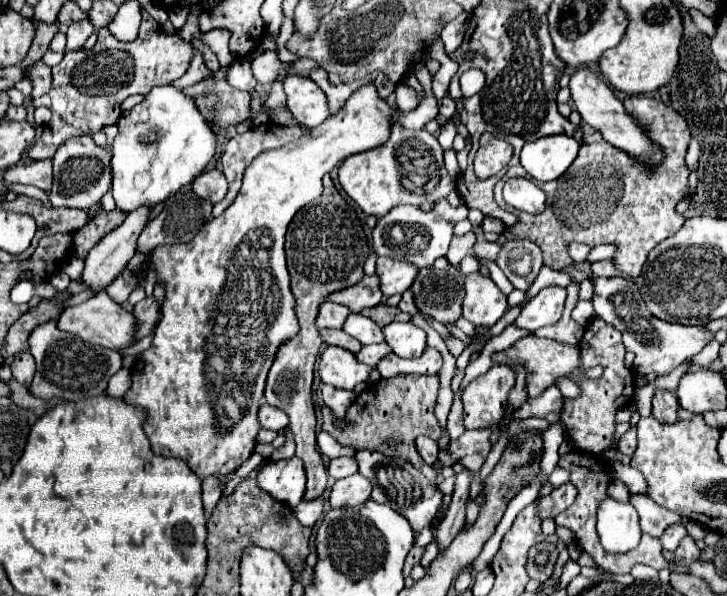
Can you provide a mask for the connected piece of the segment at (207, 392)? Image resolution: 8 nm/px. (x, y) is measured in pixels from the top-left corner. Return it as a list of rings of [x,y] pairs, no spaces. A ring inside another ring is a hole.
[[[368,82],[368,84],[360,86],[348,98],[346,106],[342,106],[342,110],[338,110],[338,114],[328,116],[326,122],[312,128],[308,134],[302,134],[302,138],[298,138],[298,142],[290,142],[290,146],[282,146],[282,148],[266,150],[266,152],[258,154],[258,158],[254,158],[250,162],[250,166],[246,168],[242,188],[240,188],[236,200],[224,210],[224,214],[220,214],[220,216],[212,218],[210,222],[206,222],[206,226],[202,226],[202,230],[194,236],[192,242],[158,246],[158,250],[154,250],[154,254],[150,254],[150,262],[154,264],[154,270],[156,270],[156,282],[164,284],[162,318],[160,318],[160,324],[156,326],[154,344],[140,354],[140,360],[136,360],[136,364],[132,368],[132,388],[128,390],[124,402],[130,404],[130,406],[136,406],[136,408],[146,408],[146,422],[144,422],[142,428],[144,428],[144,434],[148,436],[148,440],[152,442],[154,454],[176,456],[176,458],[184,460],[190,466],[190,470],[200,480],[204,480],[206,476],[226,476],[228,472],[234,472],[254,452],[256,434],[260,430],[258,420],[256,420],[256,410],[258,410],[258,404],[260,404],[260,398],[262,398],[262,392],[264,392],[266,374],[270,370],[270,364],[274,360],[274,354],[276,354],[278,346],[284,340],[298,334],[298,320],[296,320],[296,314],[294,314],[294,296],[290,292],[290,274],[288,274],[288,268],[286,268],[286,254],[284,254],[284,234],[288,230],[288,224],[304,204],[312,202],[314,198],[318,198],[322,194],[322,176],[326,172],[330,172],[336,164],[340,164],[342,160],[346,160],[352,154],[358,154],[358,152],[370,150],[374,146],[378,148],[378,146],[386,144],[386,140],[390,138],[390,130],[396,124],[394,112],[396,112],[396,108],[390,106],[384,98],[380,98],[374,82]]]

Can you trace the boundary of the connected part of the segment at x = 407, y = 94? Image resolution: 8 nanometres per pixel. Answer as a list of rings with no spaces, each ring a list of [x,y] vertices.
[[[400,82],[395,91],[396,105],[400,111],[410,112],[418,106],[418,96],[412,87]]]

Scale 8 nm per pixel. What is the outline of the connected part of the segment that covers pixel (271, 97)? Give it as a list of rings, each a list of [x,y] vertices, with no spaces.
[[[276,80],[272,84],[272,90],[268,94],[268,98],[264,100],[262,104],[264,108],[268,108],[268,118],[272,122],[278,122],[278,124],[284,124],[284,126],[292,126],[292,124],[298,124],[294,122],[292,114],[288,112],[288,106],[286,106],[286,94],[282,90],[282,80]]]

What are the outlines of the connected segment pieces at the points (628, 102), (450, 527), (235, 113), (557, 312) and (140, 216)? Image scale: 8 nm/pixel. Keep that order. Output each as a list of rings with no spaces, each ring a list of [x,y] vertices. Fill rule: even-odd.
[[[630,96],[624,100],[624,106],[638,126],[646,130],[648,138],[664,152],[664,160],[658,166],[646,166],[608,142],[582,144],[574,166],[570,166],[558,182],[536,182],[536,186],[546,192],[546,210],[542,214],[512,210],[518,216],[518,224],[504,232],[506,238],[530,238],[542,248],[544,264],[554,270],[570,266],[570,242],[584,242],[590,248],[614,242],[618,244],[614,256],[618,270],[636,278],[648,252],[684,224],[684,216],[676,214],[676,204],[688,188],[689,170],[684,156],[690,142],[690,130],[686,120],[670,106],[648,96]]]
[[[464,470],[460,474],[456,474],[452,502],[446,510],[444,520],[434,530],[440,552],[446,550],[446,546],[452,542],[452,538],[462,530],[462,526],[466,522],[466,502],[468,502],[468,492],[470,492],[472,478],[474,478],[474,472],[470,472],[470,470]]]
[[[224,68],[212,74],[208,80],[188,86],[184,92],[198,100],[200,110],[210,124],[228,128],[244,122],[250,116],[250,94],[234,90],[224,80]]]
[[[548,286],[540,290],[530,302],[522,306],[522,312],[514,320],[516,328],[524,328],[528,332],[536,332],[542,326],[550,326],[560,320],[566,300],[566,288]]]
[[[142,206],[142,210],[134,210],[128,214],[128,218],[116,226],[114,230],[110,230],[110,234],[106,234],[106,238],[102,238],[102,242],[98,242],[98,246],[94,246],[94,250],[90,250],[90,254],[86,256],[86,266],[84,266],[84,272],[82,272],[82,278],[84,282],[100,292],[104,286],[108,286],[128,264],[128,260],[134,256],[136,252],[136,242],[138,242],[138,234],[142,234],[144,226],[148,224],[148,218],[152,214],[152,208],[150,206]]]

